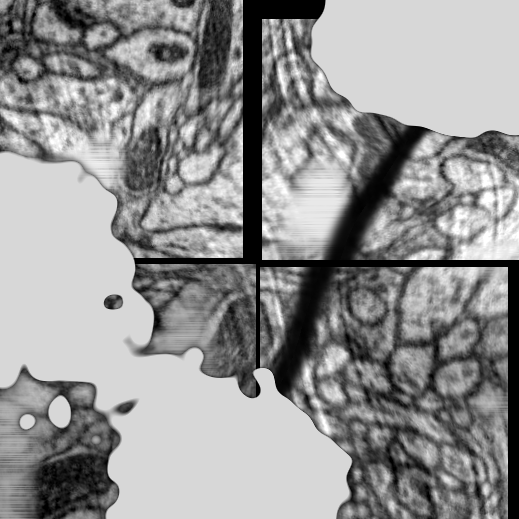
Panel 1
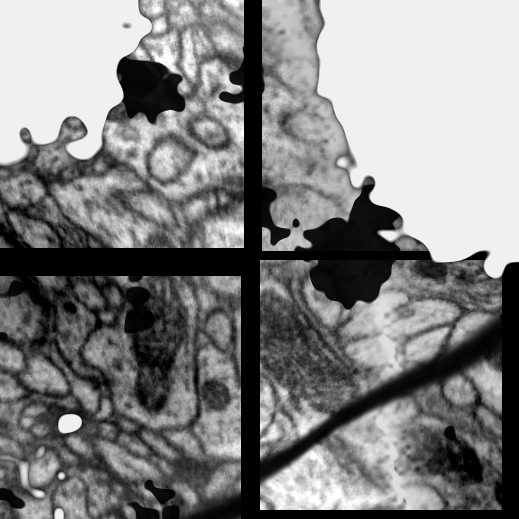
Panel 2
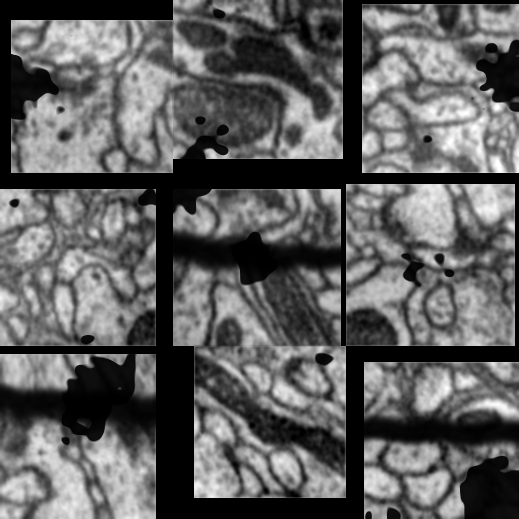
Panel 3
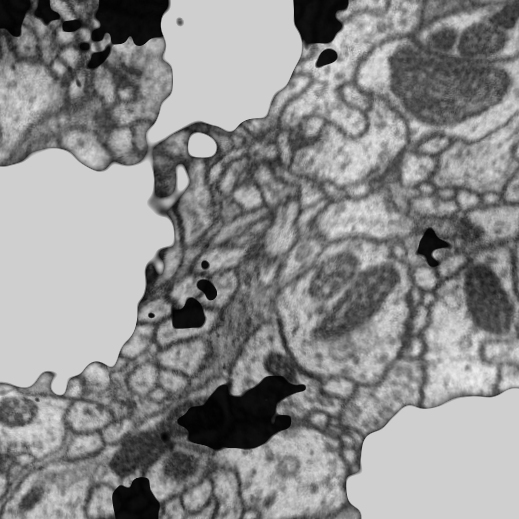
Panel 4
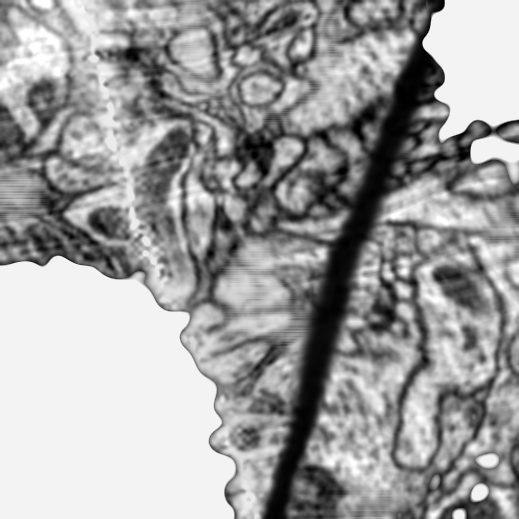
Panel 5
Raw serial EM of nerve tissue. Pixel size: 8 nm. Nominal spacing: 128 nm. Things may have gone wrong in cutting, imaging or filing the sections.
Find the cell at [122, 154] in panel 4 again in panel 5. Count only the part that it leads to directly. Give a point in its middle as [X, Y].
[67, 179]

